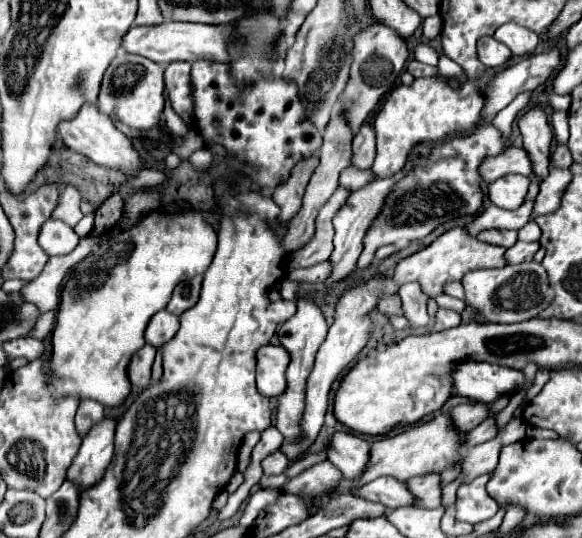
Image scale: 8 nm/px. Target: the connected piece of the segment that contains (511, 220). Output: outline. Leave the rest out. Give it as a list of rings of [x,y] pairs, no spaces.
[[[524,201],[514,211],[506,211],[496,205],[488,205],[470,223],[466,223],[464,229],[470,237],[476,237],[478,233],[486,229],[520,229],[530,221],[532,205],[534,205],[532,201]]]

